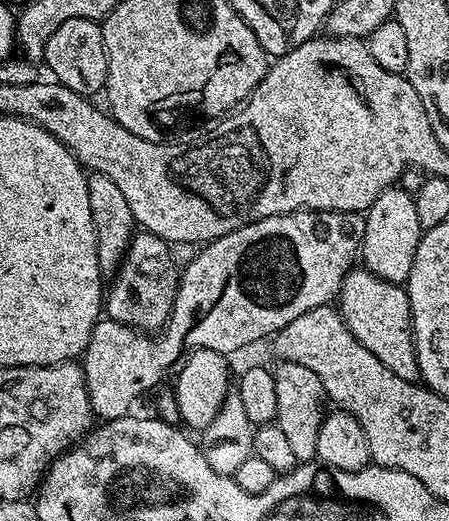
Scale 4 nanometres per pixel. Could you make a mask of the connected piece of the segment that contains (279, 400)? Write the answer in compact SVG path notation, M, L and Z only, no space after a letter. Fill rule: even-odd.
M278 361L276 365L273 370L277 413L275 421L283 432L283 437L287 439L287 445L295 451L298 463L312 463L319 448L319 428L327 413L323 380L319 380L319 376L311 372L311 368L303 368L303 364Z

